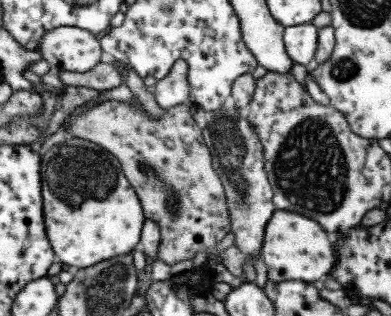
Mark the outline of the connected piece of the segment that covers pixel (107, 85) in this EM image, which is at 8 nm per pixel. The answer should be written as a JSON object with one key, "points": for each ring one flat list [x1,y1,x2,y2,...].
{"points":[[98,63,86,72,58,72,59,80,65,86,84,86,92,90,110,90,122,80,122,71,113,64]]}

